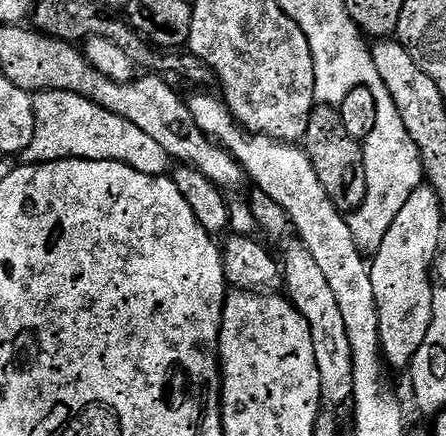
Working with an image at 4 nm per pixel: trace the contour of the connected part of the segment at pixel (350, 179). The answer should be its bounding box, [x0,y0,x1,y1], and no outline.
[303,103,367,213]

